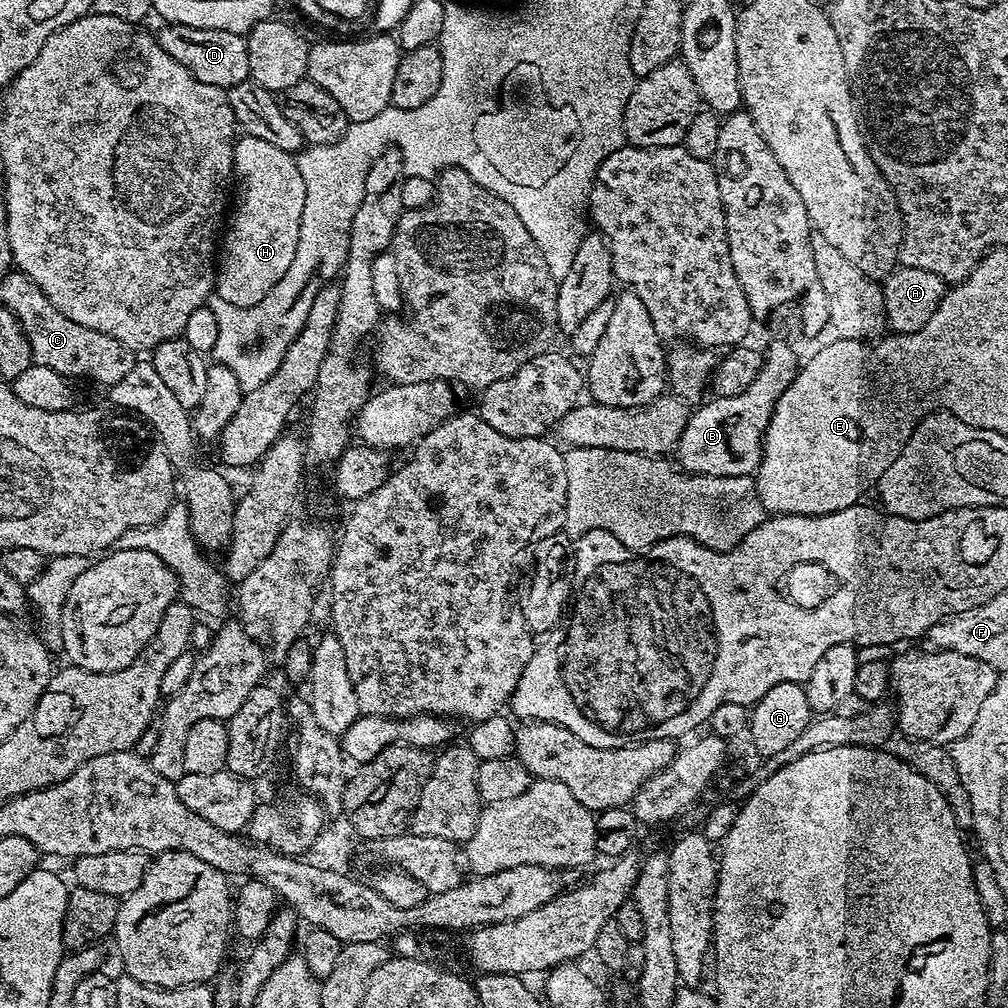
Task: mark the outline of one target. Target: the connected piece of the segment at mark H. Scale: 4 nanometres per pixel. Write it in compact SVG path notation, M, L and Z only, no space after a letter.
M249 135L237 141L234 176L241 188L240 205L228 232L228 249L223 249L218 260L214 292L234 306L252 308L278 286L294 262L306 206L306 182L289 153Z

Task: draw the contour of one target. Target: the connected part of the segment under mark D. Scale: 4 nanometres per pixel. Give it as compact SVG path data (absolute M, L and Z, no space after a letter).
M165 23L164 29L158 32L158 39L162 47L176 62L182 62L198 82L206 82L215 88L225 90L238 86L250 77L250 54L248 53L247 39L241 33L230 30L202 30L194 26L182 26L181 24Z

